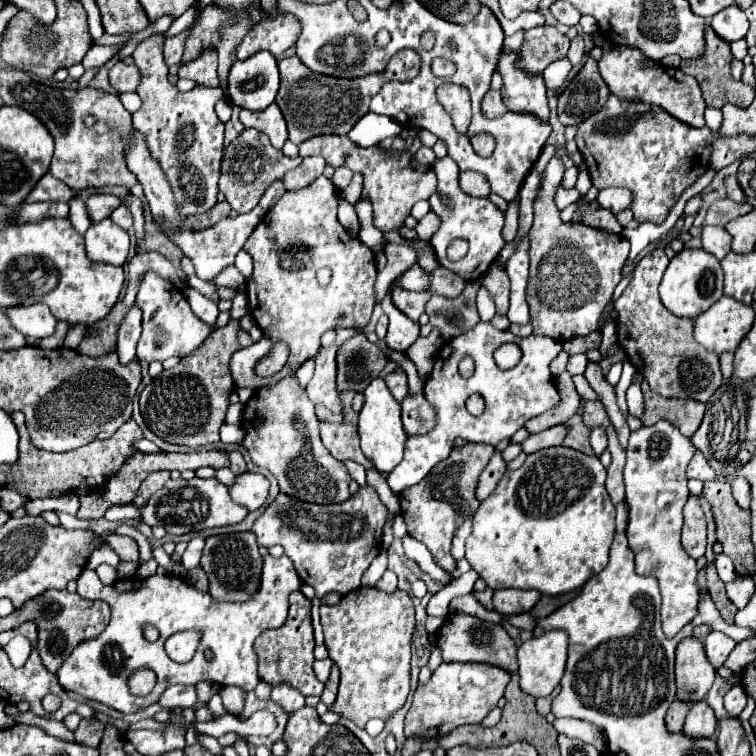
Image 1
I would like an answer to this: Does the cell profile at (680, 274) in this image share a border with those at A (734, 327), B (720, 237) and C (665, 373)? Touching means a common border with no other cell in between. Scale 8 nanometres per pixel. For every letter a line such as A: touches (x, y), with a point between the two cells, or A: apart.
A: touches (707, 309)
B: touches (711, 253)
C: touches (663, 303)

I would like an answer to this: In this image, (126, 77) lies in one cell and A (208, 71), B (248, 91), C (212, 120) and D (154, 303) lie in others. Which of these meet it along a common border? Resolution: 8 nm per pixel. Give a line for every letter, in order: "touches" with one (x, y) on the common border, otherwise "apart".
A: apart
B: apart
C: touches (138, 75)
D: apart

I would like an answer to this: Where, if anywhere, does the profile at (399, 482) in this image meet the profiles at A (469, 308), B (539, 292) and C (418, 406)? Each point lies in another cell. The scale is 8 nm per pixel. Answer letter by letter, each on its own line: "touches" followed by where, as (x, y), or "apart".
A: touches (464, 332)
B: touches (547, 336)
C: touches (435, 417)

